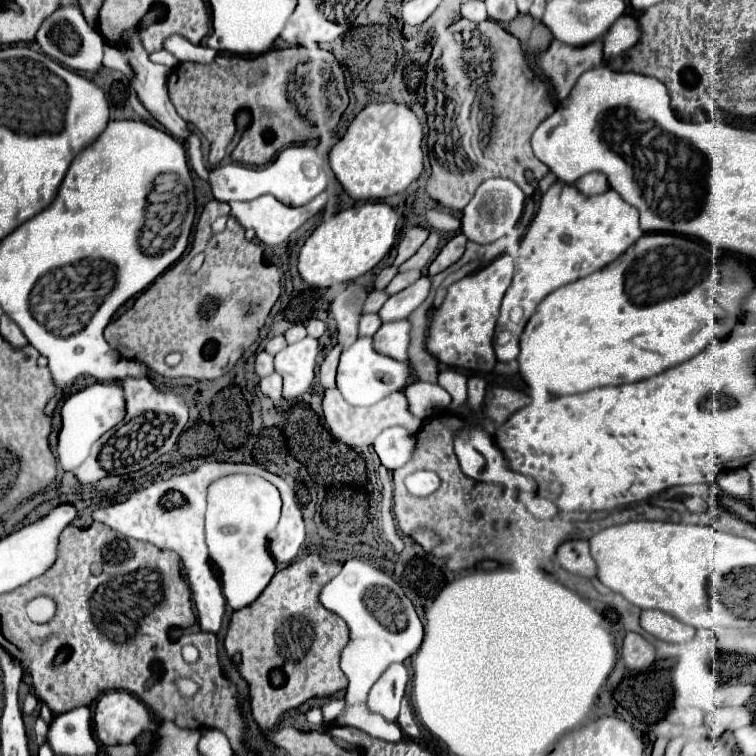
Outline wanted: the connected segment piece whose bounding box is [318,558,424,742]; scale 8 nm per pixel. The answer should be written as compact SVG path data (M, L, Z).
M352 558L342 566L342 572L328 584L318 594L318 600L324 608L330 612L338 614L348 630L350 630L350 640L346 648L342 650L342 662L340 668L348 678L348 688L346 688L346 706L344 712L335 722L340 726L351 726L386 742L400 742L402 740L402 730L396 722L384 720L384 716L372 712L366 708L366 696L378 676L394 662L404 662L410 658L422 644L422 622L416 616L416 610L412 602L406 598L404 590L400 584L396 584L388 574L378 570L372 564L362 562L360 558Z

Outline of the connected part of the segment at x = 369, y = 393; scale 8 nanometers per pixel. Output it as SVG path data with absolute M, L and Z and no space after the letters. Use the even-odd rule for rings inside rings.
M358 338L340 356L336 386L340 388L340 394L344 396L344 400L348 400L348 404L352 404L352 406L372 406L372 404L376 404L378 400L382 400L384 396L390 394L386 384L398 386L398 370L400 370L400 362L378 354L372 348L372 338Z

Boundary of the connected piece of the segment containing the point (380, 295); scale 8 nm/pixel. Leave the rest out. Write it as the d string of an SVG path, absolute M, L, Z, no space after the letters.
M374 290L368 294L366 302L364 302L364 308L362 308L362 314L368 314L368 312L378 312L378 308L388 300L388 296L382 292L382 290Z

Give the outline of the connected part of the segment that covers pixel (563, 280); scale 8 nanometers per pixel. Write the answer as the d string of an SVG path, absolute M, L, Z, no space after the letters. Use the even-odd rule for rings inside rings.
M556 180L542 196L538 214L516 250L516 274L502 300L500 318L494 332L494 352L498 362L518 358L520 334L538 304L550 292L604 268L624 254L624 250L642 234L636 208L624 202L614 190L584 196L572 184Z

